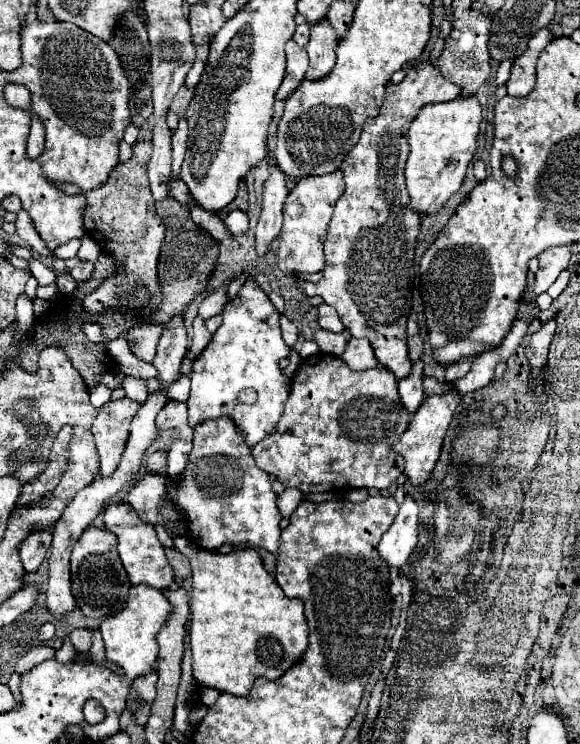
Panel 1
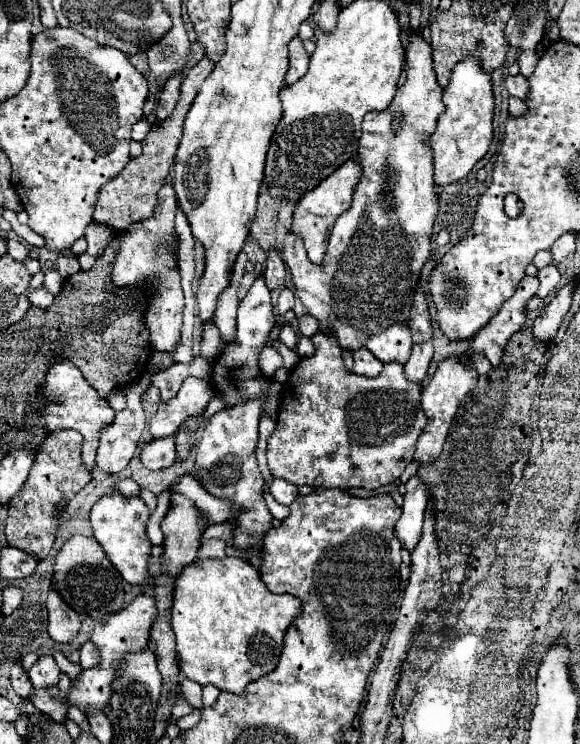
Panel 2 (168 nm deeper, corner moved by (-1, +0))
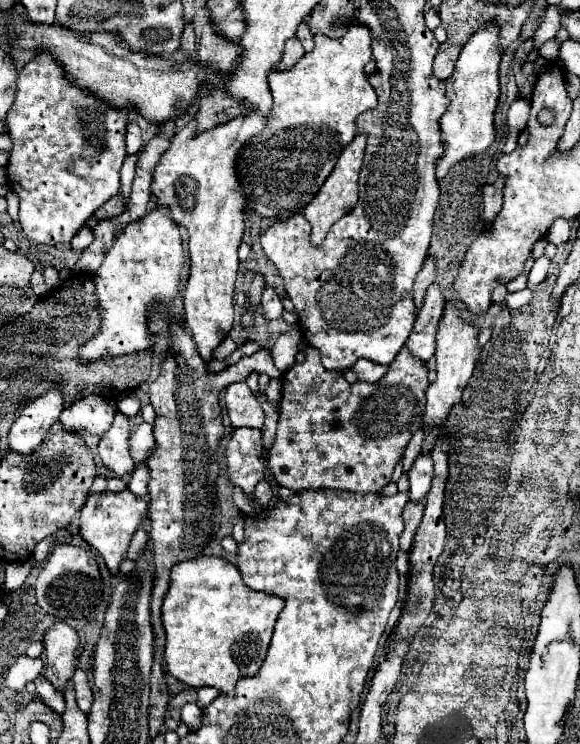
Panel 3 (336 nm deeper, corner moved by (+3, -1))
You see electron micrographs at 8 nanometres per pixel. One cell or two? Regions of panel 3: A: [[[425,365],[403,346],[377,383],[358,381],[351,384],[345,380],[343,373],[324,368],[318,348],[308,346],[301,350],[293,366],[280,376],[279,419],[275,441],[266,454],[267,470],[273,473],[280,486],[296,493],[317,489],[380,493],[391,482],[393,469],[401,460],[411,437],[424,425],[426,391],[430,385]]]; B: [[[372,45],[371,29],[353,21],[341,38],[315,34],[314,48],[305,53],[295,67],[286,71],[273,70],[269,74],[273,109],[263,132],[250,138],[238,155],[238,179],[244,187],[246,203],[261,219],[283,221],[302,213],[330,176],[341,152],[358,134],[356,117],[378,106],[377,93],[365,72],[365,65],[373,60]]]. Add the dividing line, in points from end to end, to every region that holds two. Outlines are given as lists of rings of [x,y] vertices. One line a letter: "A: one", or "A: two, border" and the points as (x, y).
A: one
B: one

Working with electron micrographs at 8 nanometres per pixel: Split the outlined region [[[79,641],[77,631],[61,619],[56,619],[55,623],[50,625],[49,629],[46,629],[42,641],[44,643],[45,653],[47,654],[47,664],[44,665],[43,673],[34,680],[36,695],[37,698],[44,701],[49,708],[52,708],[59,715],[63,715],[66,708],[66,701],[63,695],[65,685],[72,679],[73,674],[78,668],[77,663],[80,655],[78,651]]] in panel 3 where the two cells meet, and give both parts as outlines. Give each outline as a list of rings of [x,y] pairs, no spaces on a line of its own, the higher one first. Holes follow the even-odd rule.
[[[56,619],[55,623],[46,629],[43,643],[47,654],[44,674],[49,682],[64,691],[66,683],[75,673],[80,655],[79,636],[69,624]]]
[[[44,672],[35,678],[34,684],[36,686],[37,698],[44,701],[44,703],[47,704],[49,708],[56,711],[57,714],[63,715],[66,708],[63,691],[59,690],[59,688],[55,688],[55,686],[49,682],[49,679],[45,677]]]

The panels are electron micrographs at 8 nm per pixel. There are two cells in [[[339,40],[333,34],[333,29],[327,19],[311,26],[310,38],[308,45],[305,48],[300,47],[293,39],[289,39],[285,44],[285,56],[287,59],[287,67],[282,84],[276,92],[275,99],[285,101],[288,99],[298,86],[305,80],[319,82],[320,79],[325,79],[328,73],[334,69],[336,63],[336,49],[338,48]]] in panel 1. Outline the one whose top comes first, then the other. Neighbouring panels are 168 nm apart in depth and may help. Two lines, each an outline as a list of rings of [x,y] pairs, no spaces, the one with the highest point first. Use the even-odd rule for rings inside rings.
[[[327,19],[311,26],[309,42],[305,47],[309,57],[305,80],[319,82],[320,79],[328,76],[336,63],[338,43],[339,40],[333,34],[333,29]]]
[[[291,38],[285,44],[285,56],[287,59],[285,75],[275,95],[275,99],[280,99],[280,101],[288,99],[305,81],[309,66],[309,57],[305,48],[300,47]]]

